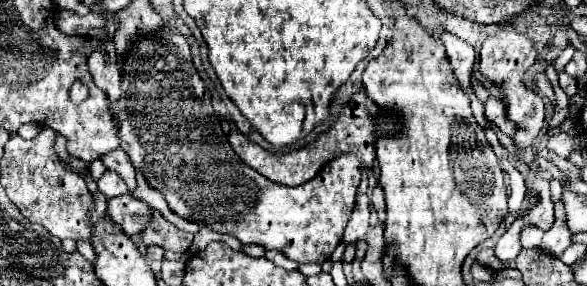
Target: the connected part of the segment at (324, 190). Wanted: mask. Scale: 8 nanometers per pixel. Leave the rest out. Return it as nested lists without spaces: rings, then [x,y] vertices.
[[[160,30],[142,38],[130,48],[124,62],[122,98],[116,106],[110,106],[110,110],[118,122],[122,150],[128,154],[134,168],[142,170],[148,184],[164,194],[170,210],[178,216],[220,234],[230,234],[242,244],[258,244],[266,250],[278,250],[298,264],[322,264],[340,244],[342,232],[350,218],[350,204],[356,202],[362,162],[352,152],[338,154],[324,164],[316,178],[296,188],[276,184],[246,166],[236,156],[220,128],[210,94],[192,64],[190,46],[180,32]]]

